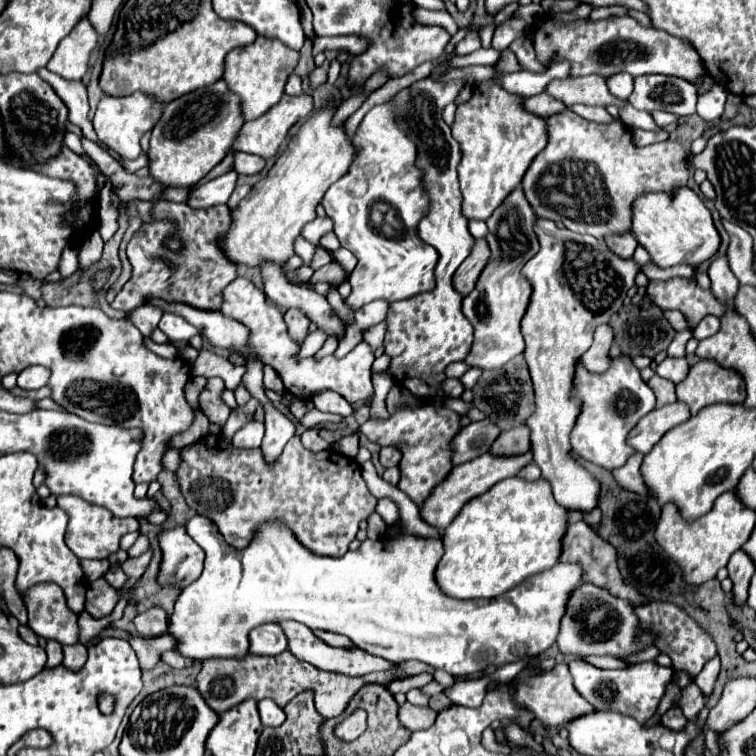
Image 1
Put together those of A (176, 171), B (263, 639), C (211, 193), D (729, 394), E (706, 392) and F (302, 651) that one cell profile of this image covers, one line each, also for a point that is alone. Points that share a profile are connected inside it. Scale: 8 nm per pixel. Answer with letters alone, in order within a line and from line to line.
A
B
C
D E
F

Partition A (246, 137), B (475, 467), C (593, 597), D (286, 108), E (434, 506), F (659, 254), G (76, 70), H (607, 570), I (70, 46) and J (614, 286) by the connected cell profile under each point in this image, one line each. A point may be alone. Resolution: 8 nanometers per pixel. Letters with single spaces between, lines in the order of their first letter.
A D
B E
C
F
G I
H
J

